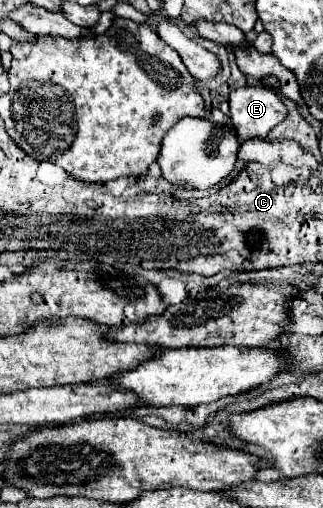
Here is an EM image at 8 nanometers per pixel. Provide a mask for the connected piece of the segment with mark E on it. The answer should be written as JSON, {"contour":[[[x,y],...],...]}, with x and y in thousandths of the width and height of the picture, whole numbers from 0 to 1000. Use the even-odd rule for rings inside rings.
{"contour":[[[755,167],[712,179],[712,234],[743,274],[824,270],[885,230],[885,207],[830,167]]]}

